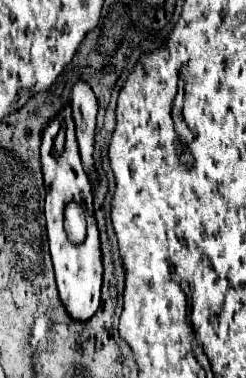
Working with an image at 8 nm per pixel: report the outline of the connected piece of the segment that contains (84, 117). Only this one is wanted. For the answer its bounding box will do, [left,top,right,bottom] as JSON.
[73,81,97,179]

